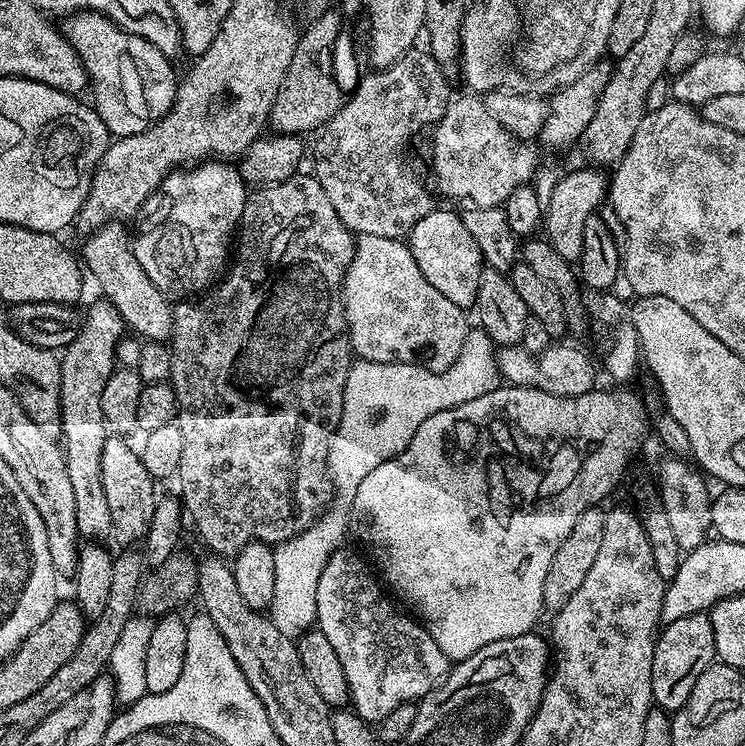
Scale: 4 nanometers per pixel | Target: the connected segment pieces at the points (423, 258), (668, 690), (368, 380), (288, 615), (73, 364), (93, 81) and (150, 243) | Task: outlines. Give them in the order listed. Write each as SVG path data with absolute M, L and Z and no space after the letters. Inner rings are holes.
M433 207L432 212L426 214L426 218L421 218L418 226L408 232L406 243L410 254L414 256L414 262L418 262L418 270L422 270L423 277L426 282L430 282L430 286L434 286L434 290L439 290L459 308L468 310L475 305L478 278L482 278L482 270L486 265L482 251L463 225L459 211L451 212L448 208Z
M699 612L690 618L678 618L678 622L664 624L659 629L654 650L654 666L652 667L652 702L659 711L675 714L686 706L686 698L690 698L690 690L694 690L694 682L702 678L702 670L706 670L716 660L714 632L711 619Z
M476 326L469 331L454 366L445 372L431 372L417 364L379 364L357 359L346 378L342 418L328 455L331 479L344 480L338 484L339 495L341 492L344 498L351 497L370 470L405 452L410 438L414 438L414 430L418 430L430 414L457 408L462 402L482 398L482 394L501 387L496 353L492 339L483 328Z
M320 522L314 530L303 532L275 549L276 581L270 616L282 634L299 638L316 624L318 578L322 576L332 551L341 547L340 535L345 535L345 532L343 523L324 525Z
M103 298L97 300L97 304L89 306L88 316L86 312L83 317L78 338L74 338L74 342L70 342L60 356L60 440L66 474L70 474L71 487L78 498L97 495L98 492L102 472L102 446L108 432L108 424L102 418L102 390L106 390L106 382L117 366L120 335L126 332L125 322L116 307Z
M97 12L71 13L63 21L62 31L70 46L74 46L78 58L82 58L88 75L88 88L90 93L92 92L91 103L113 137L142 134L172 108L176 100L178 72L176 76L175 70L172 69L173 61L166 54L162 54L158 46L138 34L130 34L125 28L119 28L110 18Z
M216 158L185 167L183 170L172 171L160 183L160 189L164 194L160 204L164 208L158 216L154 214L150 222L152 230L148 232L146 228L144 232L148 236L134 236L132 249L138 258L138 266L146 270L150 282L154 282L154 286L158 286L160 292L172 298L175 296L180 296L176 298L192 298L211 289L217 283L221 273L225 271L230 260L230 245L233 243L234 233L239 229L244 203L248 201L250 192L240 176L239 167L235 163L221 162ZM170 202L178 202L178 206L182 204L182 212L170 210Z

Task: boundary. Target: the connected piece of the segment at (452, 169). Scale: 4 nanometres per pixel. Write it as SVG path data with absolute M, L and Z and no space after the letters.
M449 102L442 118L431 129L432 135L432 176L436 179L435 191L448 200L457 200L461 206L474 208L499 208L510 198L510 193L519 184L529 183L538 171L532 144L516 139L488 113L483 103L456 104Z

